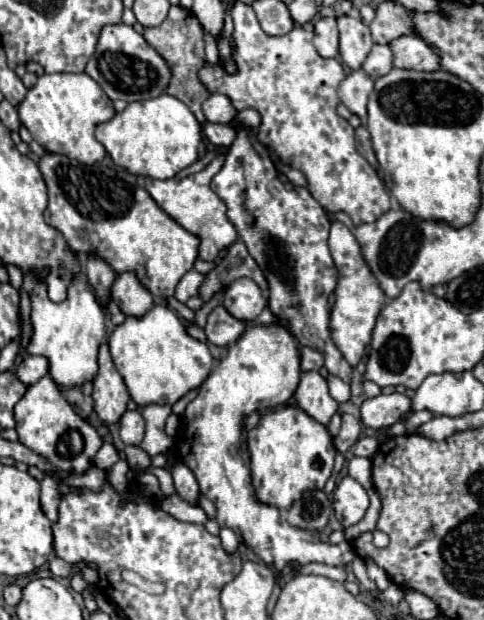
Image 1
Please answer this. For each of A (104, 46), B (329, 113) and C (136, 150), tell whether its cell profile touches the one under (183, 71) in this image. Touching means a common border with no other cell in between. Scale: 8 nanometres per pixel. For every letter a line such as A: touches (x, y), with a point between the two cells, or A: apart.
A: touches (160, 57)
B: touches (202, 81)
C: touches (186, 105)

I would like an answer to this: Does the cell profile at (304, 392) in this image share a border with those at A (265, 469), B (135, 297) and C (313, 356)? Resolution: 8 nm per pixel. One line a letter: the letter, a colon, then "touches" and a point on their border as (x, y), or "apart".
A: touches (310, 416)
B: apart
C: touches (311, 370)

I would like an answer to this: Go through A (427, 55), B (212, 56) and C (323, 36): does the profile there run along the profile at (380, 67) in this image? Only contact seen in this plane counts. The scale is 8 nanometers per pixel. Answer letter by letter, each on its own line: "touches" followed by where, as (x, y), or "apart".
A: touches (392, 55)
B: apart
C: apart

